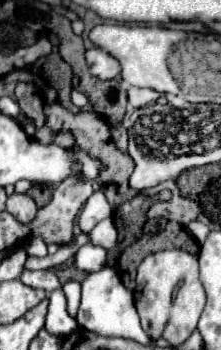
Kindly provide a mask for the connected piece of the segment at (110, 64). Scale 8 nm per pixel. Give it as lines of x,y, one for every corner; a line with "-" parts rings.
91,47
85,53
89,71
99,77
99,79
117,79
121,69
117,59
113,59
113,55
109,55
107,51
101,51
101,47

